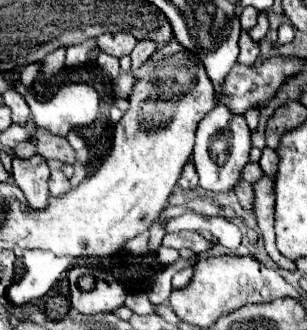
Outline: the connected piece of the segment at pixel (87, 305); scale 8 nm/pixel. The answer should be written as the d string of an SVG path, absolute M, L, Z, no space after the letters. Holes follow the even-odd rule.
M74 266L68 272L70 280L70 302L72 308L76 308L82 314L98 314L98 312L114 312L124 304L126 290L118 284L118 280L94 266ZM96 272L100 272L100 278L96 278ZM82 276L94 276L94 288L92 290L80 290L78 280Z

